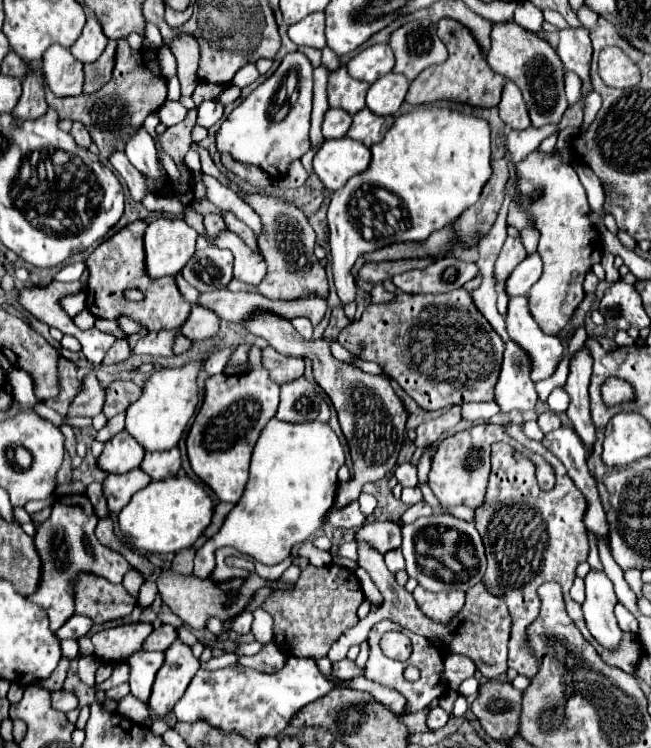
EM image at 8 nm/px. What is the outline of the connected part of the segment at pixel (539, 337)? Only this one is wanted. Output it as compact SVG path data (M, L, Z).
M526 296L510 298L504 320L510 338L518 342L532 358L532 380L548 378L558 366L562 344L558 342L556 336L546 336L542 328L534 324L534 316L530 316Z

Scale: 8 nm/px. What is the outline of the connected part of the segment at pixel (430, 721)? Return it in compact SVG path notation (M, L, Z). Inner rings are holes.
M436 706L436 708L432 708L430 712L428 712L428 718L426 718L426 726L430 728L430 730L438 730L438 728L442 728L442 726L446 726L446 722L448 722L448 714L440 708L440 706Z

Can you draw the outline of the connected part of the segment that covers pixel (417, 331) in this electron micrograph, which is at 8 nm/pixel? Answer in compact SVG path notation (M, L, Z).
M464 288L430 296L398 292L390 304L370 304L360 320L350 322L338 334L338 342L354 356L380 364L382 370L426 410L440 410L464 402L492 400L504 352L502 338L476 308L470 292L466 292Z

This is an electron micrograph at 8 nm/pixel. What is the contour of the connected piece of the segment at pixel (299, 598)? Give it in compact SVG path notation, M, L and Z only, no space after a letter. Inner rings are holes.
M308 564L294 588L290 590L274 590L268 596L268 602L262 608L274 618L274 644L286 656L300 656L300 658L324 658L338 636L358 624L358 606L364 600L362 586L354 576L354 570L328 564L316 568Z

